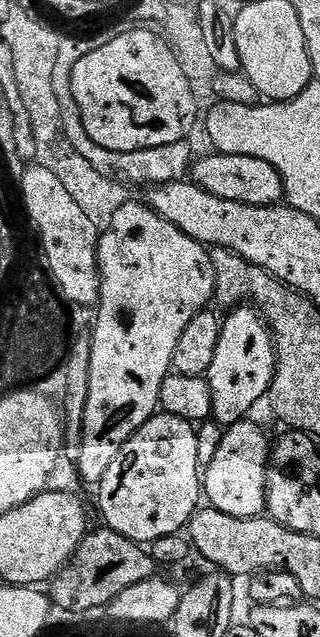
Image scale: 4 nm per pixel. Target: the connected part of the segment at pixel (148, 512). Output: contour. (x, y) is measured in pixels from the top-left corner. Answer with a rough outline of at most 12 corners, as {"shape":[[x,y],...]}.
{"shape":[[153,416],[96,492],[104,527],[148,546],[203,500],[197,428]]}

